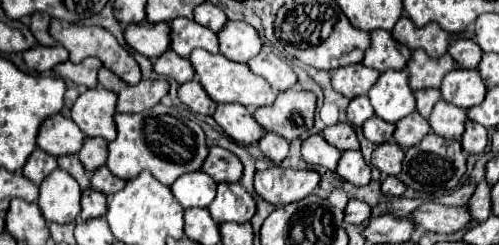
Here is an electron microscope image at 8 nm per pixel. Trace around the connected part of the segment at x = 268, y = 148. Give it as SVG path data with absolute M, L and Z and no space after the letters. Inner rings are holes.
M265 133L259 139L257 147L273 163L281 163L287 157L287 153L289 153L289 143L285 139L281 139L279 135L273 135L273 133Z

